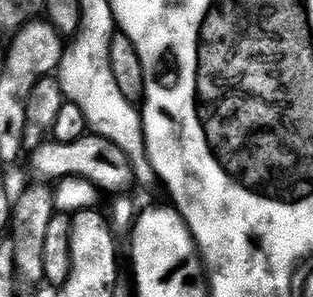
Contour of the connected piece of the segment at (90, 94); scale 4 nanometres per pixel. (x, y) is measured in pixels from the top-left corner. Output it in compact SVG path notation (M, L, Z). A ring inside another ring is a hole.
M87 21L81 27L82 39L71 50L69 47L63 53L62 65L58 67L56 77L62 85L66 101L77 104L80 112L84 112L90 130L124 151L137 184L139 182L142 186L155 185L156 175L150 158L146 155L146 133L142 127L139 107L125 98L113 75L110 58L114 36L112 30L115 30L116 26L113 21L108 21Z

